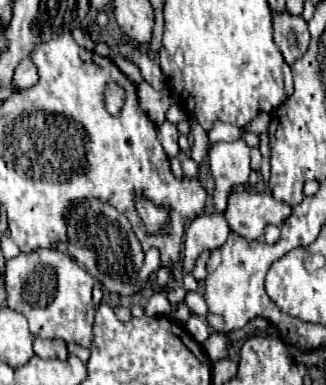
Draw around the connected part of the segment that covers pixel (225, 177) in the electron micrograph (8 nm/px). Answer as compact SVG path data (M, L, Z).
M243 139L231 143L215 143L209 149L211 173L215 179L215 209L223 211L227 205L227 193L233 187L245 185L251 173L249 147Z

